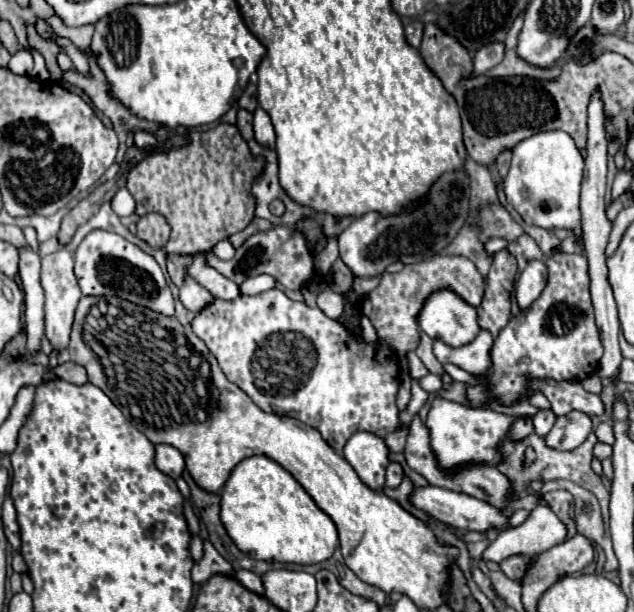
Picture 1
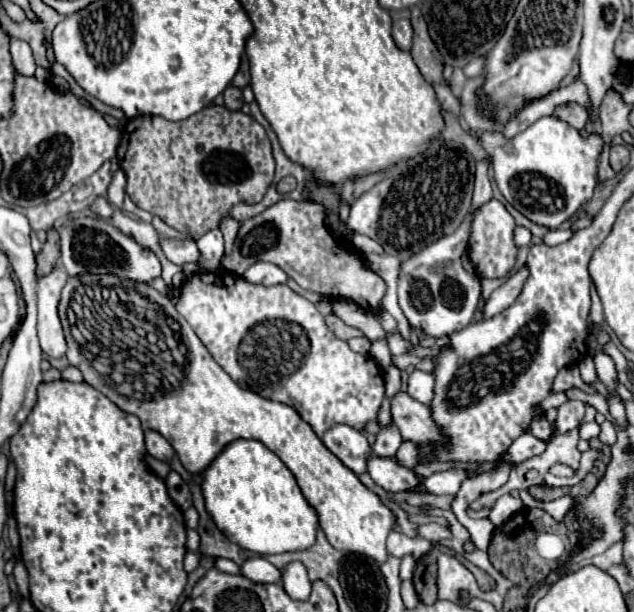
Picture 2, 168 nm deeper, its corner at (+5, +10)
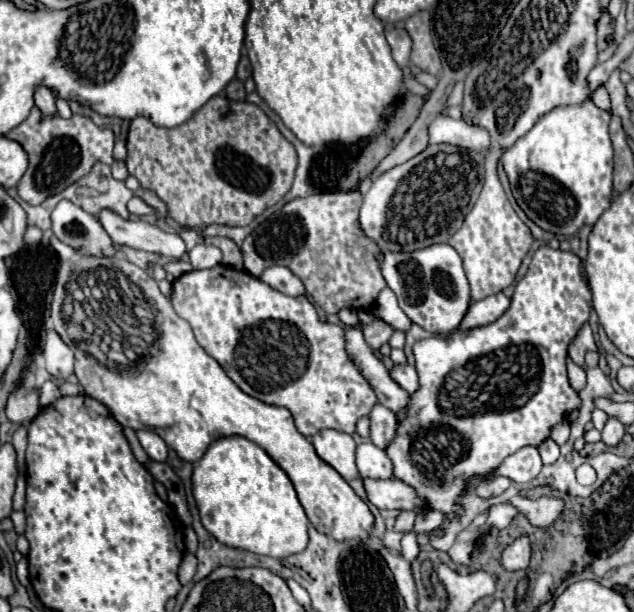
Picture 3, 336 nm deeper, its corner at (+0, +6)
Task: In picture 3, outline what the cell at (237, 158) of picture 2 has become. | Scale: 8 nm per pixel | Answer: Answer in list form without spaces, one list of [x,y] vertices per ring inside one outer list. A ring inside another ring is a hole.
[[[224,94],[208,100],[192,120],[176,128],[160,128],[146,118],[134,118],[130,122],[126,146],[128,172],[138,178],[142,188],[154,190],[166,202],[170,218],[188,228],[204,228],[204,224],[248,226],[266,208],[284,198],[292,188],[298,164],[296,148],[256,104],[246,100],[228,100]]]

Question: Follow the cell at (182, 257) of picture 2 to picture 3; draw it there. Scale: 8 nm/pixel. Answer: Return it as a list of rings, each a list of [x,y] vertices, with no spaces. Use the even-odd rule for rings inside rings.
[[[102,208],[96,218],[108,232],[108,236],[112,236],[114,244],[126,244],[136,250],[158,252],[176,260],[186,254],[184,240],[178,234],[168,234],[158,226],[142,220],[124,220],[122,216],[116,216],[116,212],[112,212],[110,208]]]

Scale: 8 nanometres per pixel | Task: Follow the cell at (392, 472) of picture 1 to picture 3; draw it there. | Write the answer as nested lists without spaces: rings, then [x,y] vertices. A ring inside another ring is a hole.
[[[376,404],[376,408],[372,408],[368,418],[370,418],[370,442],[376,444],[378,448],[386,448],[386,444],[392,442],[396,432],[396,414],[384,408],[382,404]]]

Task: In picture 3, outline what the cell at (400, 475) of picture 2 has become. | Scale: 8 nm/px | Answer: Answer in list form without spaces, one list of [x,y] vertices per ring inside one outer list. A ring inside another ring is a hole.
[[[360,442],[356,446],[356,466],[362,478],[394,478],[392,462],[388,460],[382,448],[376,448],[372,442]]]

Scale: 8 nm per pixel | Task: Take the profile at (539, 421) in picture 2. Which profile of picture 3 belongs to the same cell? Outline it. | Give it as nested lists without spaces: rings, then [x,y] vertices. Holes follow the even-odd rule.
[[[546,438],[546,440],[538,446],[538,452],[540,452],[540,458],[542,458],[544,464],[554,464],[554,462],[558,460],[558,456],[560,456],[558,444],[556,444],[554,440],[550,440],[550,438]]]

